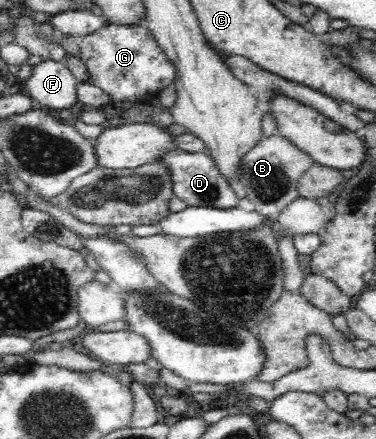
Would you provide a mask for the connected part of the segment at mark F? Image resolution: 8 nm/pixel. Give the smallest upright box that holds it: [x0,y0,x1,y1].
[21,58,78,115]

